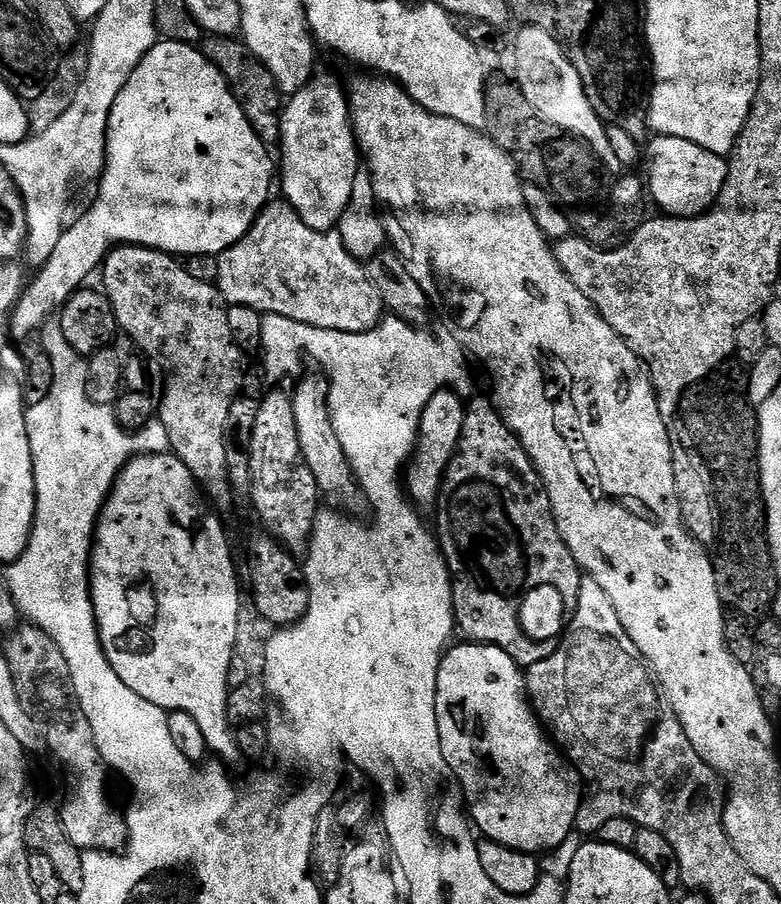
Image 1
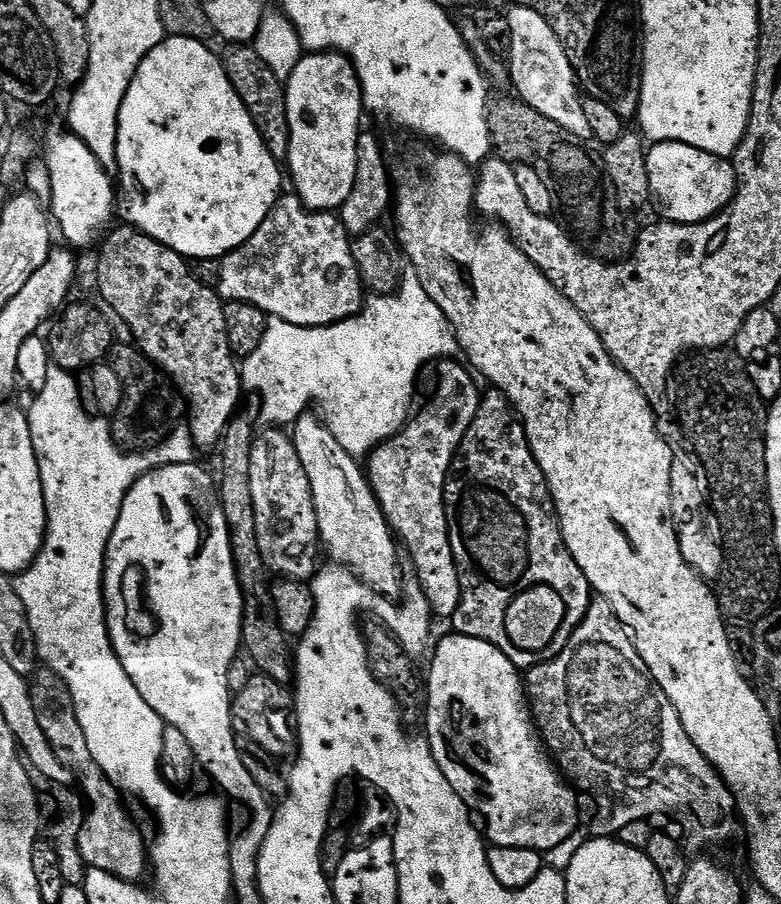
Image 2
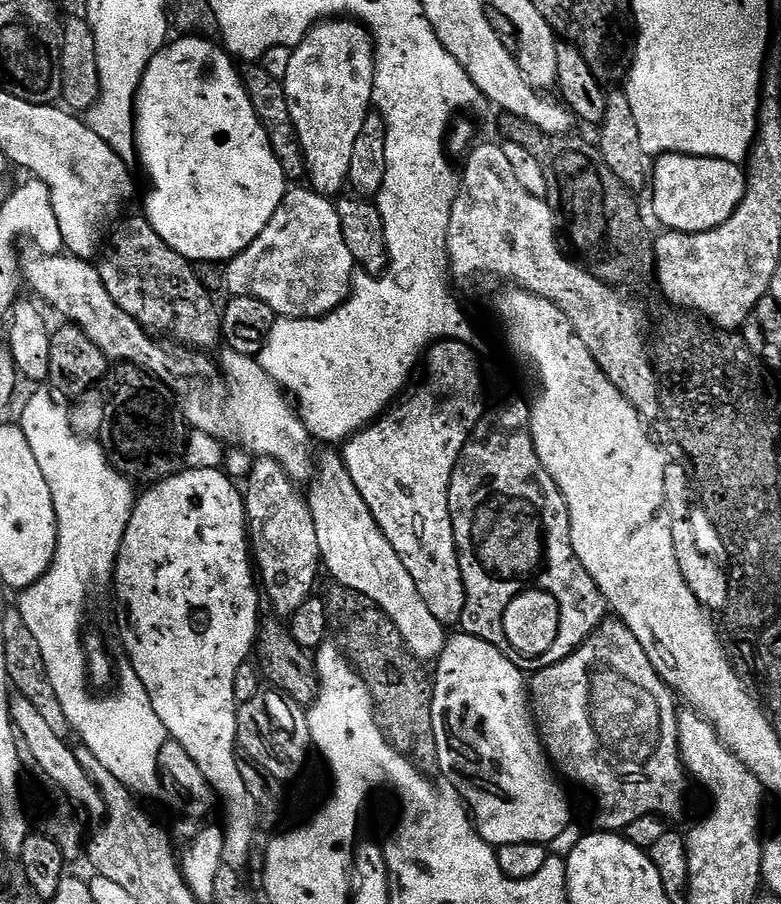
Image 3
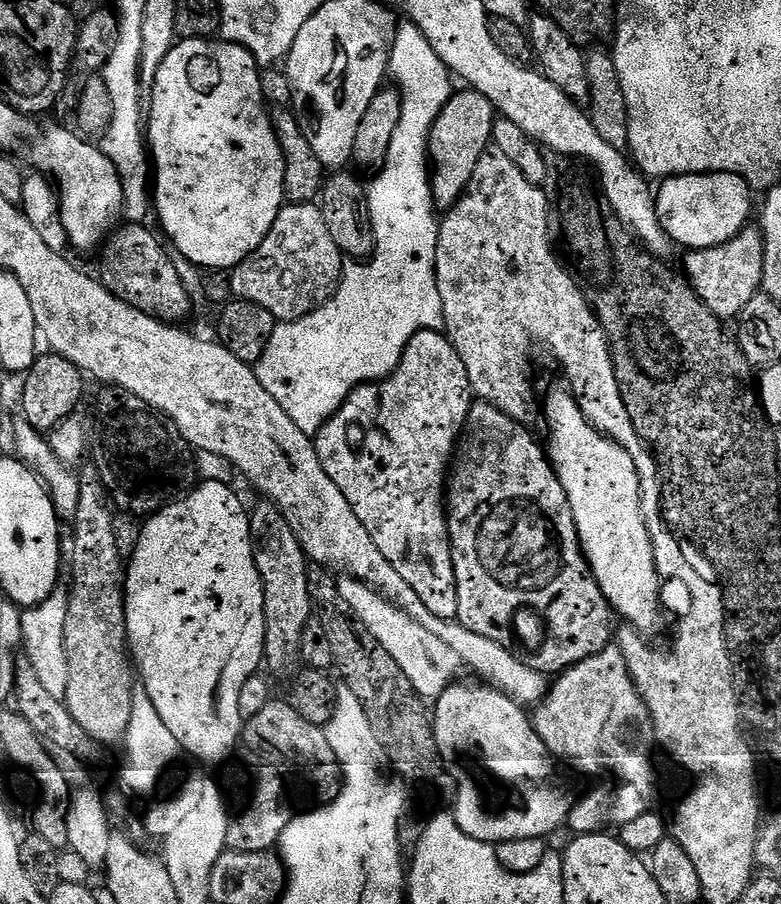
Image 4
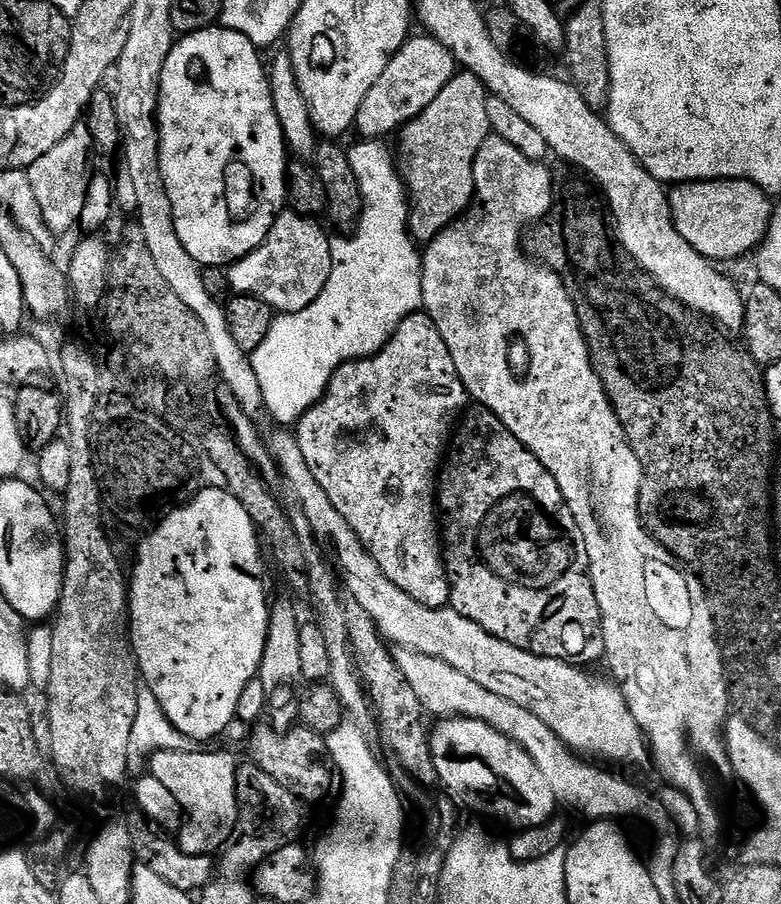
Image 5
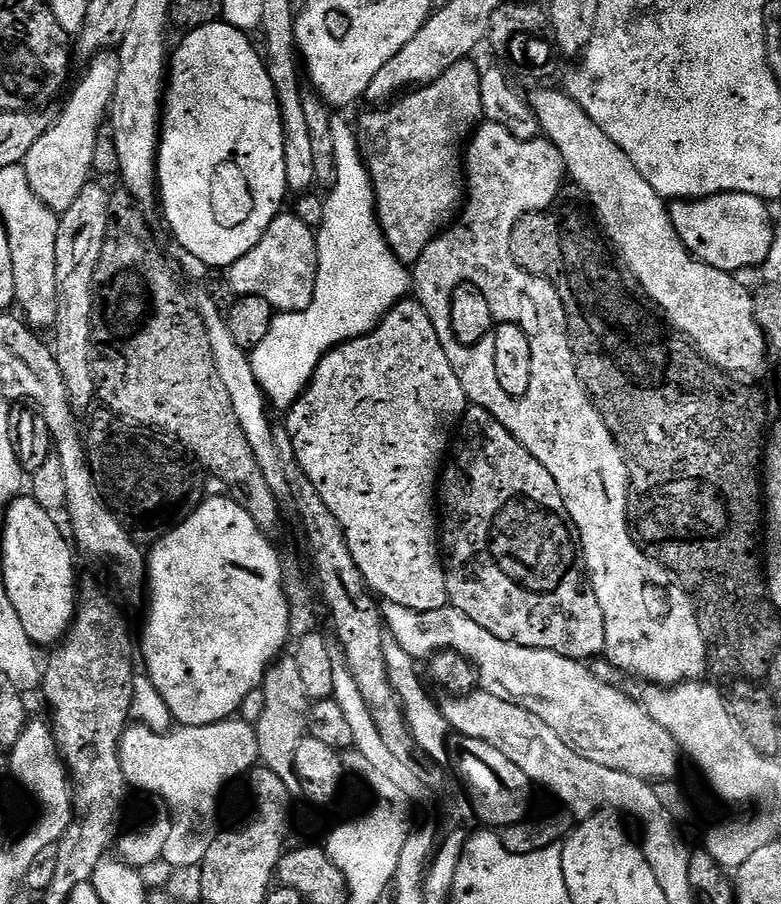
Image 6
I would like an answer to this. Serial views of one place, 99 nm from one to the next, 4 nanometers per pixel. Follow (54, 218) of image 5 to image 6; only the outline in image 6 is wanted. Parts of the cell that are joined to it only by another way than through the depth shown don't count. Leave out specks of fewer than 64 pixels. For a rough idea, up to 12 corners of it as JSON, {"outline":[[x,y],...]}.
{"outline":[[98,52],[23,162],[57,214],[93,179],[120,57]]}

